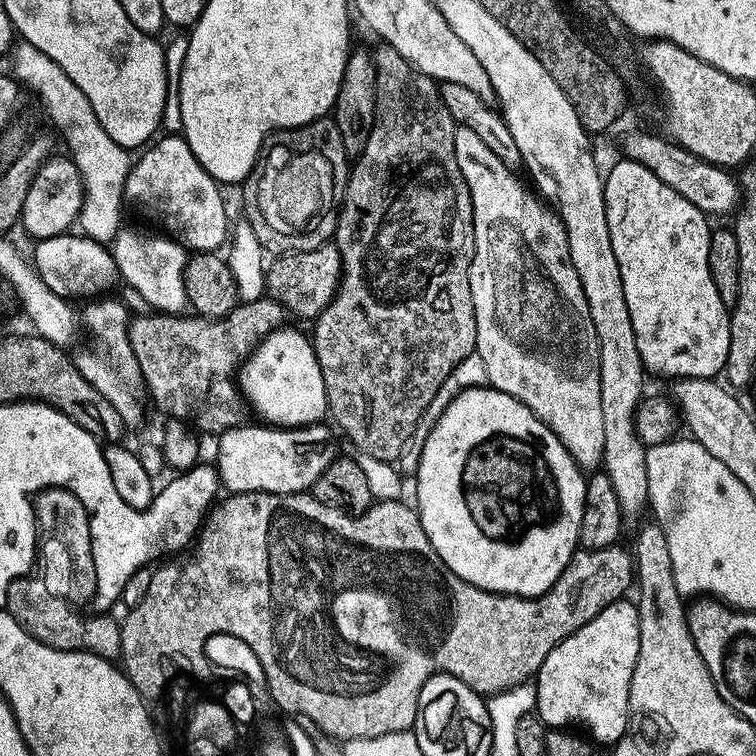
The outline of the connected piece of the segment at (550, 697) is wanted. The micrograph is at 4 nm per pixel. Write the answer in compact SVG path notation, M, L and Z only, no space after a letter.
M625 598L606 606L594 619L586 622L586 626L554 646L546 662L542 662L534 677L535 715L552 730L581 724L597 745L615 746L628 730L630 678L634 674L639 645L635 603Z

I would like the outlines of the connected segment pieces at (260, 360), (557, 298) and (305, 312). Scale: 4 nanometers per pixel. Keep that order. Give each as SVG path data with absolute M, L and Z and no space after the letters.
M281 326L269 336L265 336L252 351L251 356L240 365L238 373L240 390L251 411L253 408L264 419L261 421L265 425L299 428L305 424L319 424L328 416L328 399L316 351L312 349L311 339L305 333L303 336L298 329L288 327Z
M463 126L457 127L456 137L454 138L454 154L458 162L458 170L462 170L462 178L466 178L466 186L470 190L470 198L472 199L472 221L474 222L474 254L472 255L472 265L468 271L470 278L470 294L472 295L472 305L474 306L474 318L476 319L476 350L475 353L482 356L482 360L486 364L486 374L488 375L488 384L496 388L499 392L510 394L514 398L518 398L518 402L525 404L529 410L534 413L539 420L549 428L552 433L560 439L562 444L566 446L566 450L574 458L574 462L582 470L596 470L601 467L604 459L604 443L606 442L606 430L602 430L602 390L600 389L600 343L598 342L598 334L594 330L594 322L590 318L590 310L586 305L586 296L582 291L580 279L574 270L574 266L569 262L568 248L567 248L567 232L564 229L564 224L555 211L529 185L523 184L518 177L515 176L513 169L502 162L502 158L498 158L498 154L494 154L494 150L490 150L490 146L486 146L486 142L482 142L482 138L478 138L478 134L474 134L474 130L465 128Z
M329 242L314 250L305 252L285 252L277 255L276 260L267 265L264 273L266 292L284 308L285 313L301 316L307 322L315 321L340 289L342 258L335 243Z

